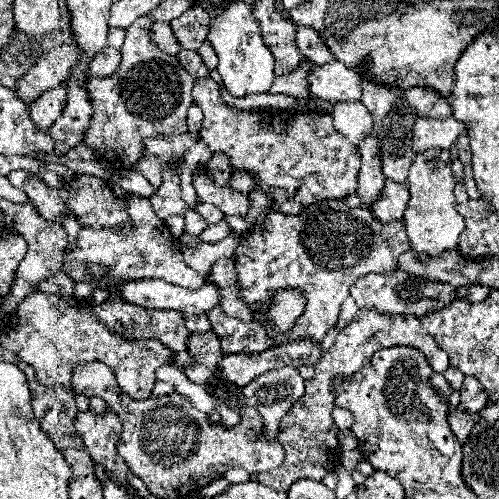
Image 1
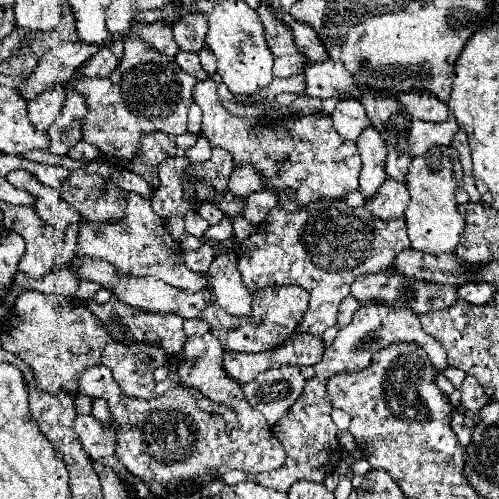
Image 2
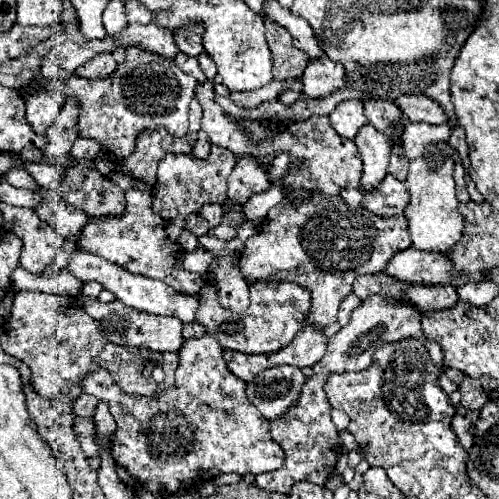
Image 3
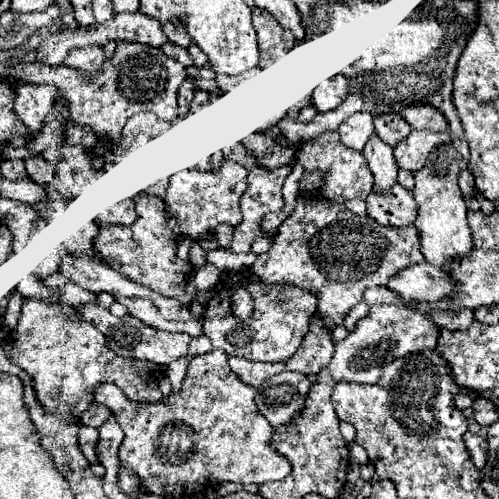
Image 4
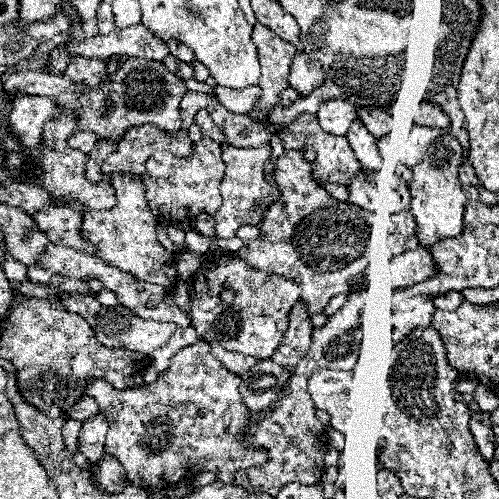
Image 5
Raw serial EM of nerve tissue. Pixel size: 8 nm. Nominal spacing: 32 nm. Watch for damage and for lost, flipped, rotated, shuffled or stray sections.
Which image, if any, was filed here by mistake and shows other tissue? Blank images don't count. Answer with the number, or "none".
none

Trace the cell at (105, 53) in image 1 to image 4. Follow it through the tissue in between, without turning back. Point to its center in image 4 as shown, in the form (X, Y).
(88, 59)

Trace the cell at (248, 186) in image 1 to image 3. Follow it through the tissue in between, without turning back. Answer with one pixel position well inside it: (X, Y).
(248, 178)

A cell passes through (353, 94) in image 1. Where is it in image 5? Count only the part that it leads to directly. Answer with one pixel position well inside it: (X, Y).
(306, 75)

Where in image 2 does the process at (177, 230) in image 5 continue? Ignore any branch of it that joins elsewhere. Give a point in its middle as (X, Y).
(188, 242)

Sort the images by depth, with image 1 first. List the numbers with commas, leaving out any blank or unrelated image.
1, 2, 3, 4, 5

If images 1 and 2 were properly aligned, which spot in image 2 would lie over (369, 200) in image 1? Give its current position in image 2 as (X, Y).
(369, 200)

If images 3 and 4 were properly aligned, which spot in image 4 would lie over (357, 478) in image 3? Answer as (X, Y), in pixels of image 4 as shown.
(367, 491)

